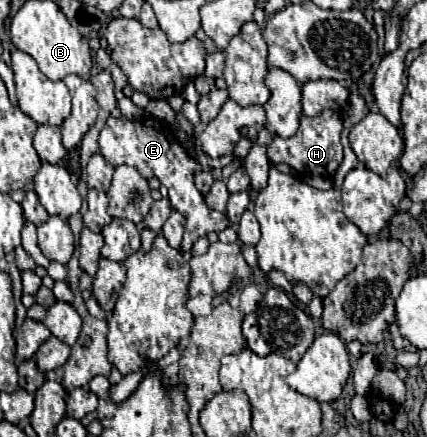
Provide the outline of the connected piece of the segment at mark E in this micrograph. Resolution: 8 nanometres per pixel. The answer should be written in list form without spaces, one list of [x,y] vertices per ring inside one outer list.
[[[110,117],[104,125],[104,129],[100,131],[100,153],[104,155],[104,159],[110,165],[130,165],[136,167],[146,179],[156,177],[162,185],[166,185],[168,189],[168,201],[170,207],[178,213],[184,215],[186,219],[186,231],[184,231],[184,241],[182,241],[182,251],[190,251],[192,243],[200,237],[200,235],[208,235],[208,233],[220,233],[226,227],[230,227],[230,219],[226,213],[218,213],[212,211],[204,197],[200,195],[200,191],[194,185],[194,175],[200,171],[206,171],[200,163],[196,163],[184,149],[182,145],[176,141],[174,131],[170,129],[170,125],[154,119],[154,117],[142,117],[136,121],[130,119],[114,119]]]

